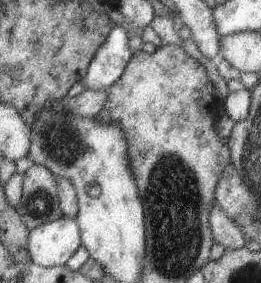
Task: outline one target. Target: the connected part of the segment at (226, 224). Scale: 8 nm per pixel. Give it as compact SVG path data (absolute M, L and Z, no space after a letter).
M217 204L210 212L210 229L214 242L226 250L236 251L245 247L244 235Z

